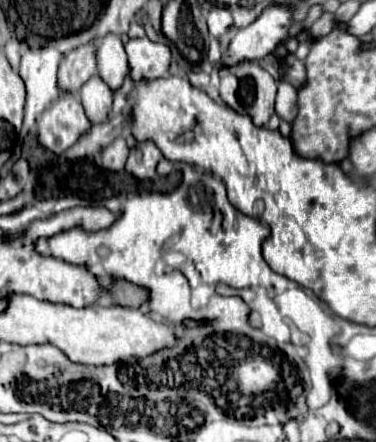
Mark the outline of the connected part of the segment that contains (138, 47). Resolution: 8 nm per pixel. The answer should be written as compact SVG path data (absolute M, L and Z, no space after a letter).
M135 38L125 44L125 52L129 58L131 78L161 78L169 76L171 64L171 50L163 42L151 42L145 38Z

